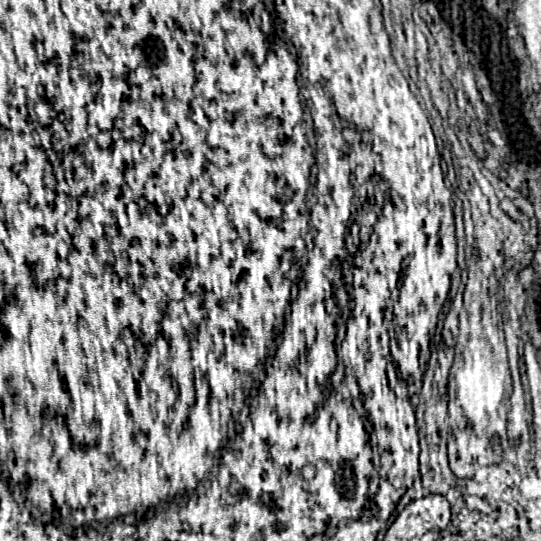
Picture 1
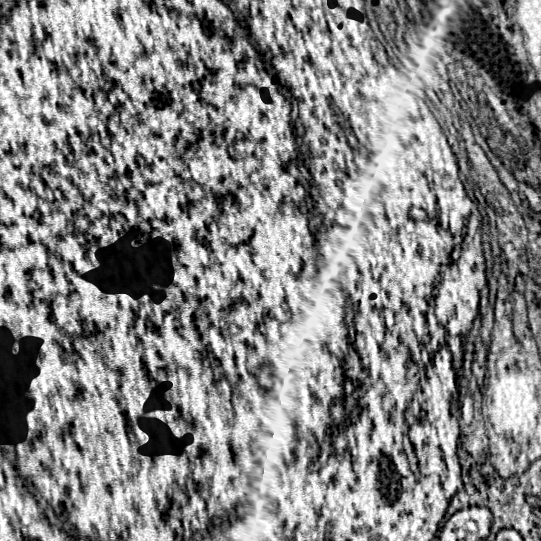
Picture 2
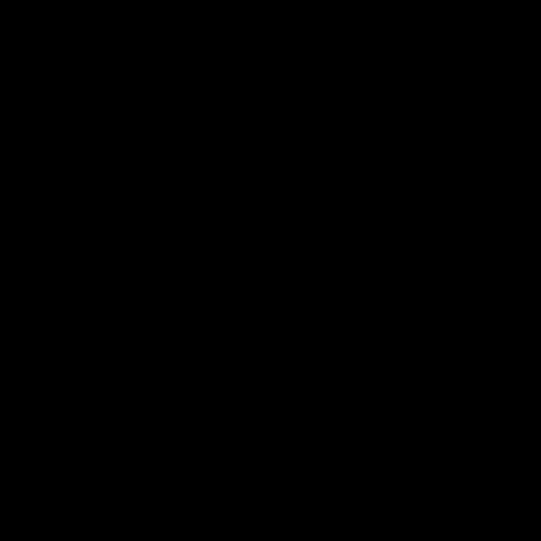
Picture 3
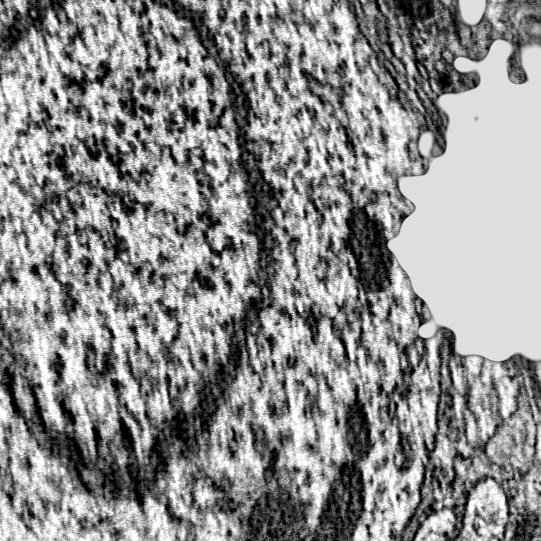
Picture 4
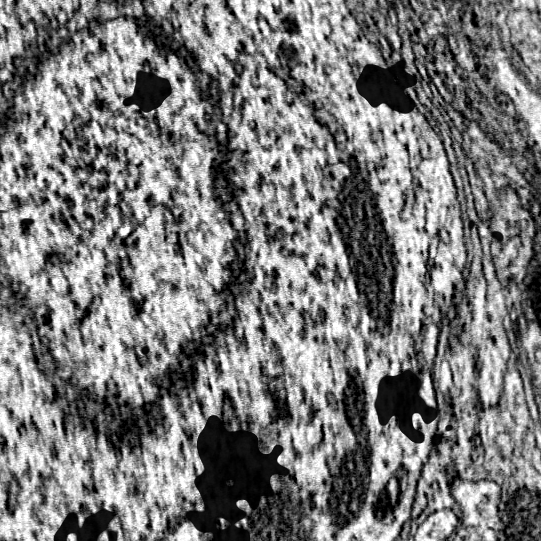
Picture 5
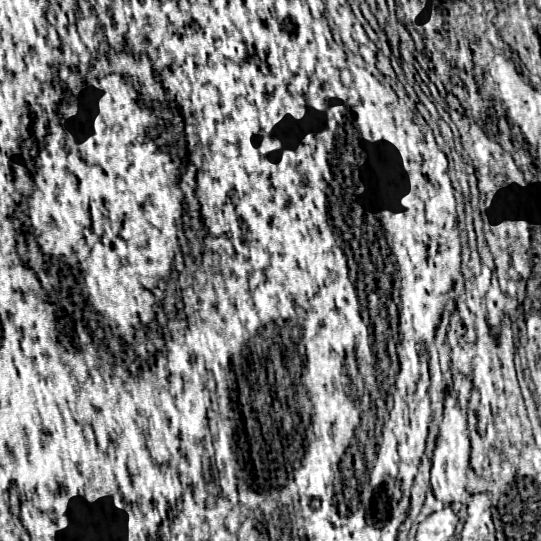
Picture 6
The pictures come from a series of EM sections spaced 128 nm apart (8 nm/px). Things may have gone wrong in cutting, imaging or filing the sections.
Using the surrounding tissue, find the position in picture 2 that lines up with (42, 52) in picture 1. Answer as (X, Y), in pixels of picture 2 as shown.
(48, 108)

